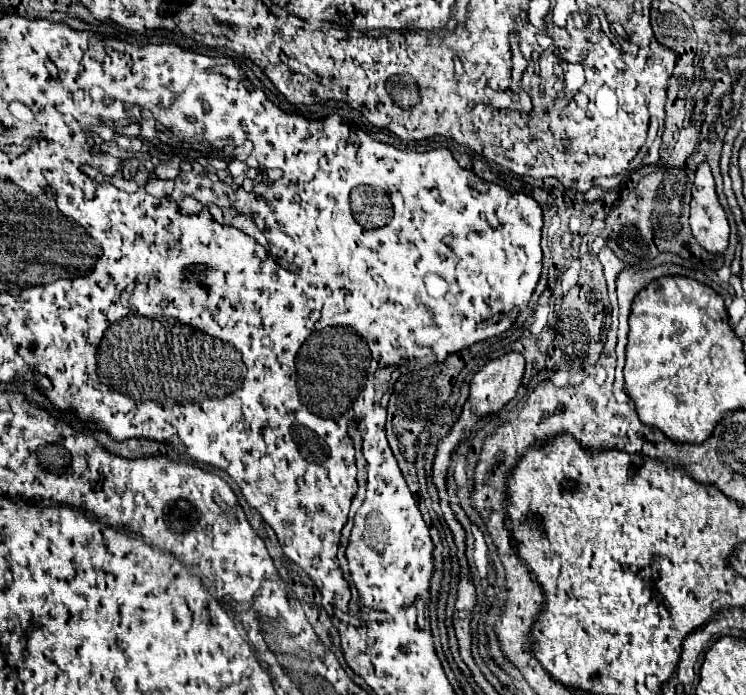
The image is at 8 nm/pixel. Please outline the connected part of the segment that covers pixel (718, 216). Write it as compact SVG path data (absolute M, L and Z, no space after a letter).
M703 160L695 170L693 194L691 194L691 216L689 224L695 240L711 254L723 254L729 246L729 220L719 204L715 192L715 178L711 166Z

